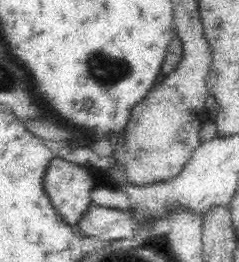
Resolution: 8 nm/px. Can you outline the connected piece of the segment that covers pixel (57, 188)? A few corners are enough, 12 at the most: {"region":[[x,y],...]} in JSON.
{"region":[[54,157],[43,186],[78,230],[97,187],[86,168]]}

